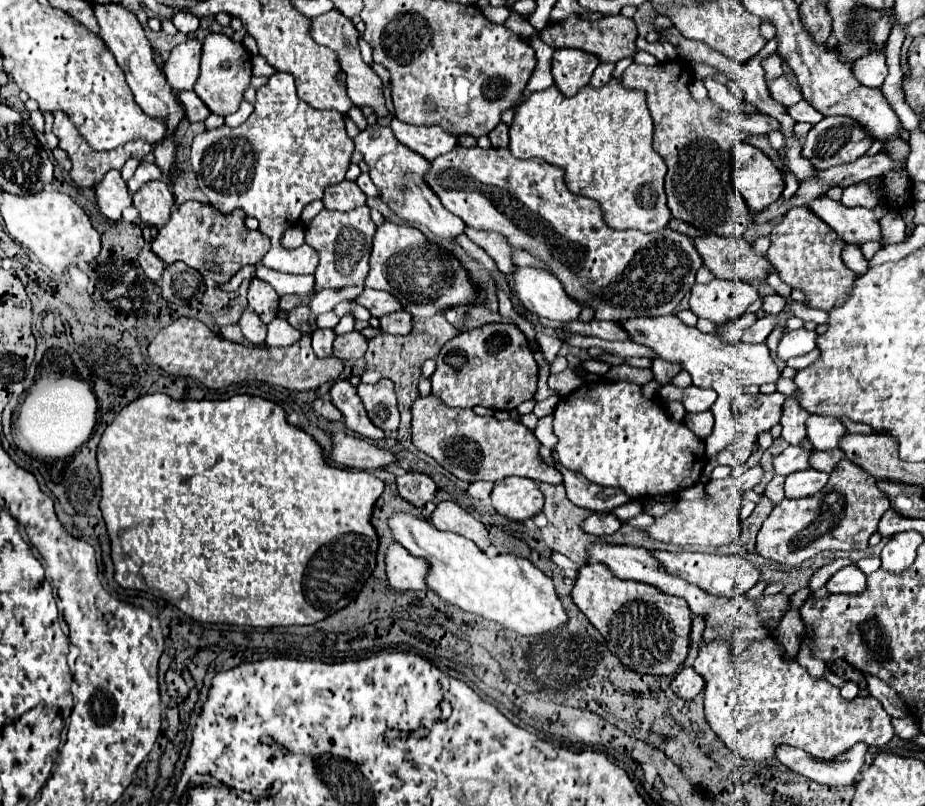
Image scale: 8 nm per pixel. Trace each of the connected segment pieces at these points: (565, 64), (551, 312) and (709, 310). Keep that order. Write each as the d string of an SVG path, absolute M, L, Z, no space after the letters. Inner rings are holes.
M578 48L556 50L552 58L552 74L556 86L566 96L578 94L578 90L590 82L590 76L598 64L600 60L594 54Z
M514 266L510 272L510 282L520 302L534 314L542 318L552 318L558 322L576 320L580 306L566 296L562 284L554 274L536 266Z
M714 278L708 284L692 286L690 310L698 318L706 318L710 322L736 320L758 298L758 290L748 282L730 282Z

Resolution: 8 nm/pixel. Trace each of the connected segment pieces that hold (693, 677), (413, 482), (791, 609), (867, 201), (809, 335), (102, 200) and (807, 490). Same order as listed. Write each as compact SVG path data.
M692 666L682 668L672 680L672 690L684 700L698 696L704 690L704 686L706 686L706 680Z
M406 472L402 476L398 476L398 492L404 500L408 500L414 506L424 506L426 502L430 502L436 494L438 486L434 484L434 480L426 474L420 472Z
M808 588L798 590L788 600L788 612L782 616L778 626L778 642L784 648L786 658L794 658L800 648L800 640L804 636L804 622L800 618L800 606L808 600Z
M868 184L848 186L842 194L842 202L844 206L864 206L864 208L874 208L878 204L878 200L868 190Z
M806 328L792 330L780 340L774 356L780 358L780 360L802 356L816 346L816 340L818 340L818 332L812 332L812 330L806 330Z
M110 170L104 176L104 180L96 186L96 196L100 212L110 220L120 220L122 210L126 206L132 206L132 194L128 192L120 170Z
M808 468L802 472L794 472L786 476L786 498L806 498L806 496L814 496L818 494L826 482L828 482L828 474L822 474L820 470Z

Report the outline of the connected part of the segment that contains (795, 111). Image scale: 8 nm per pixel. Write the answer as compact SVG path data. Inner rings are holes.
M806 100L794 104L792 108L788 108L788 112L790 112L790 116L792 116L796 122L812 122L812 124L816 124L820 118L824 118L824 116L822 116L820 112L816 112Z

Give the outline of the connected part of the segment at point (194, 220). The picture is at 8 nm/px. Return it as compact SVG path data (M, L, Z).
M188 200L172 212L168 224L160 228L150 246L166 264L182 260L190 268L200 270L204 278L226 284L242 266L260 264L262 256L270 250L270 238L260 230L248 230L246 214L242 214L242 210L222 214L210 204Z

